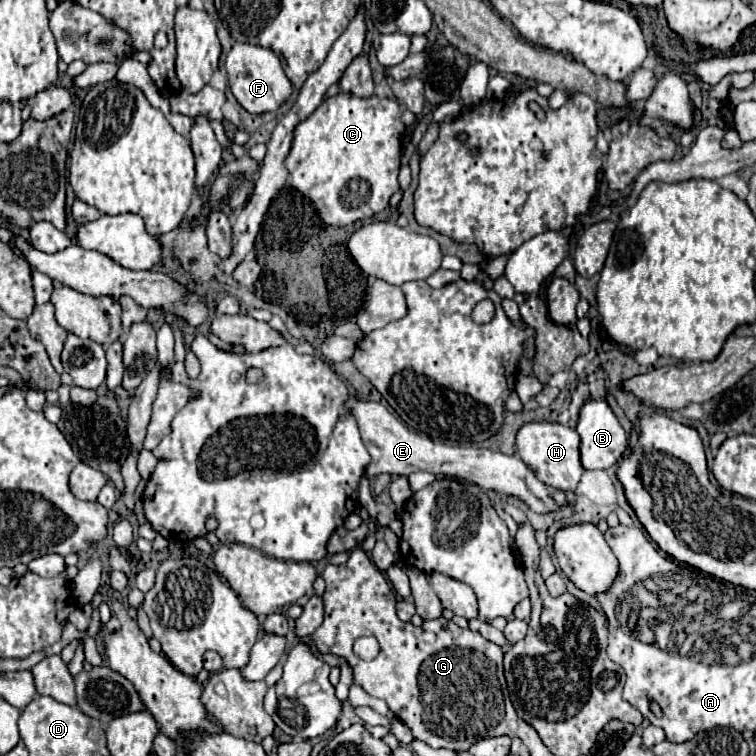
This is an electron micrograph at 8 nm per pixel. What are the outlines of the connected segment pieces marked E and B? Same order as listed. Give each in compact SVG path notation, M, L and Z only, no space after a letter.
M351 396L345 402L345 408L355 416L363 444L371 454L371 464L365 476L371 480L379 474L399 474L409 476L411 472L431 472L445 474L453 478L461 478L465 482L477 484L483 490L495 490L499 494L521 498L535 512L551 512L559 504L549 496L549 490L543 482L535 478L535 474L527 468L527 464L519 456L507 456L501 452L493 452L487 448L479 448L472 444L433 440L423 432L417 432L406 426L402 420L397 420L383 404L361 400Z
M589 400L581 408L577 432L581 436L581 464L587 470L607 470L615 466L627 448L627 434L609 404L603 400Z

